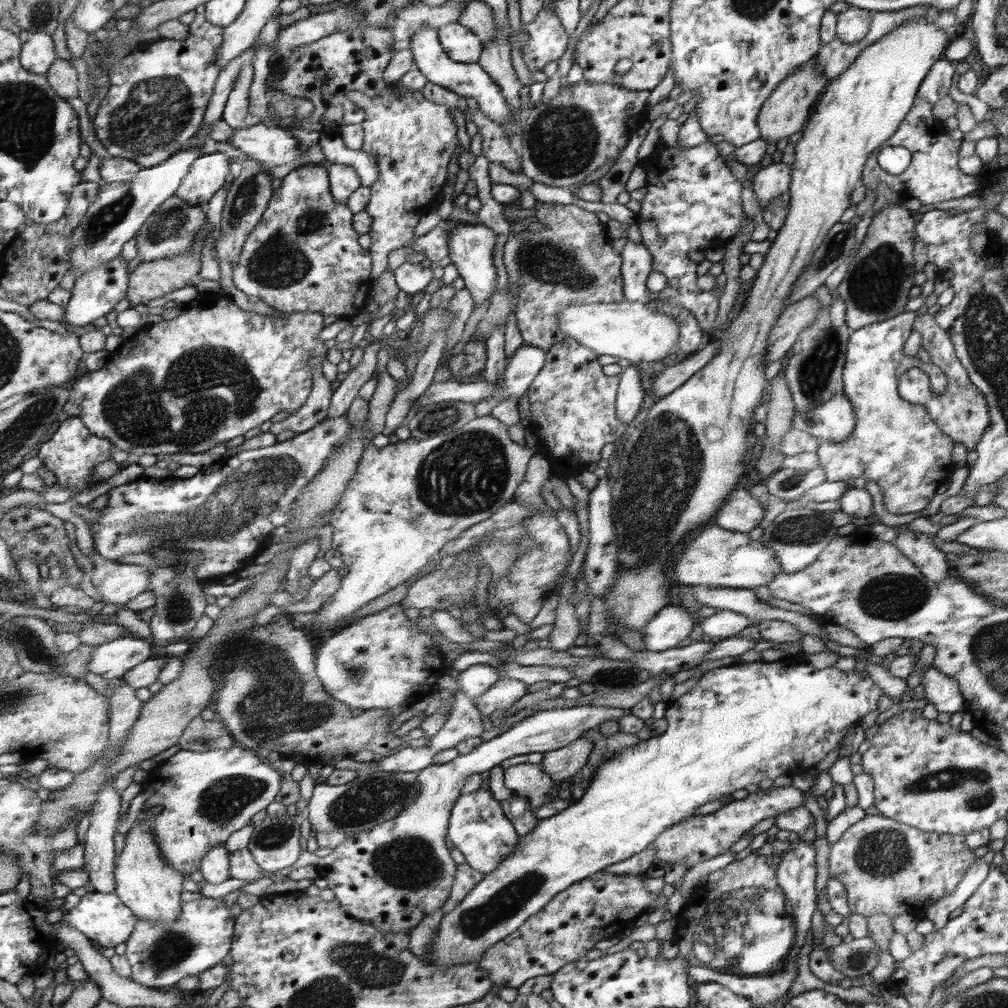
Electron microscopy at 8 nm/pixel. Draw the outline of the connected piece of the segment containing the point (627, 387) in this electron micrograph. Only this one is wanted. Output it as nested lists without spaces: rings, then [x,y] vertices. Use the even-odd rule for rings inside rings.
[[[638,364],[629,365],[619,376],[622,380],[619,388],[618,415],[620,421],[626,425],[630,432],[636,414],[642,409],[646,392],[642,388],[642,380],[640,379],[642,374]]]

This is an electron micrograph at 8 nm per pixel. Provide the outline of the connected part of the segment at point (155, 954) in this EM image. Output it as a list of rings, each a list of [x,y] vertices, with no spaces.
[[[204,897],[190,902],[183,902],[183,914],[176,921],[160,921],[154,923],[146,919],[138,919],[136,926],[126,940],[126,956],[131,965],[130,978],[138,984],[153,989],[174,989],[177,982],[185,976],[198,976],[200,973],[223,963],[224,956],[231,952],[235,936],[235,917],[222,899]]]

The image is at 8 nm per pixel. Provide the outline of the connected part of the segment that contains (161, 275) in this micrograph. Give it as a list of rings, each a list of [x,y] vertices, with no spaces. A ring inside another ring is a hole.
[[[207,221],[203,225],[203,229],[199,231],[199,234],[195,235],[195,240],[191,242],[191,246],[189,246],[185,252],[182,252],[173,258],[160,258],[158,260],[152,260],[152,262],[140,263],[136,270],[129,275],[126,298],[131,306],[133,306],[133,303],[145,304],[147,300],[164,296],[165,294],[172,293],[175,290],[191,285],[192,278],[200,275],[200,270],[202,269],[202,250],[205,248],[206,236],[208,236],[211,231],[212,226],[210,226]]]

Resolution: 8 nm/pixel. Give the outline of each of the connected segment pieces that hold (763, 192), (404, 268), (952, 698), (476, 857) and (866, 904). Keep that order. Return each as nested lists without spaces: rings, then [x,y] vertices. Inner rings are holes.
[[[781,161],[773,162],[762,167],[751,181],[753,182],[751,190],[756,194],[762,211],[764,211],[774,198],[790,189],[791,166]]]
[[[406,262],[393,271],[399,290],[418,295],[422,289],[431,289],[433,266],[429,264],[411,264]]]
[[[930,663],[922,673],[921,683],[926,689],[926,701],[932,702],[938,713],[954,714],[958,711],[961,702],[959,684],[956,680],[942,674],[933,663]]]
[[[478,789],[471,793],[463,792],[451,809],[448,838],[462,852],[465,863],[483,875],[500,868],[500,864],[515,852],[520,842],[514,824],[504,815],[501,805],[490,790]]]
[[[867,815],[848,828],[840,840],[832,844],[828,858],[829,876],[844,884],[850,914],[868,918],[875,916],[876,913],[886,913],[892,919],[906,912],[922,919],[932,904],[952,893],[960,884],[966,869],[972,865],[972,861],[978,859],[973,851],[974,849],[966,844],[964,835],[922,831],[907,826],[906,823],[896,822],[895,819]]]

